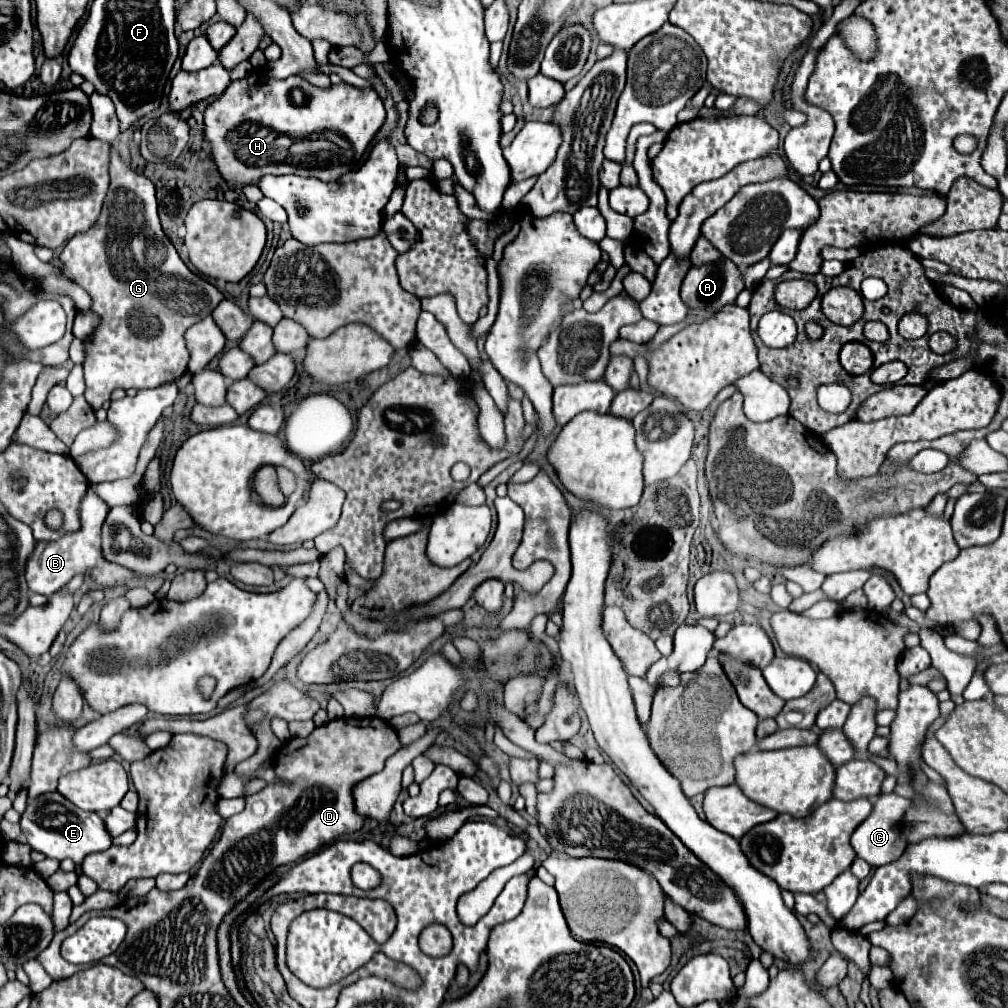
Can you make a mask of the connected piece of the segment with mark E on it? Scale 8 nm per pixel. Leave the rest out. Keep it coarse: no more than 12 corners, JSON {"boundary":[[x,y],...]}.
{"boundary":[[59,792],[29,800],[33,850],[81,864],[111,846],[103,820]]}

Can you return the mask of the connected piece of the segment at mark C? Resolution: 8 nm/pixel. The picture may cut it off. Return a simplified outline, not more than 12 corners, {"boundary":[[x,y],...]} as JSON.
{"boundary":[[879,794],[851,836],[873,868],[905,848],[901,822],[911,802]]}

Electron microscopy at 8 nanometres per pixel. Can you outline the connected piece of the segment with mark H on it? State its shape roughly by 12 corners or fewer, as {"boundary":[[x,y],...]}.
{"boundary":[[251,72],[207,106],[235,188],[359,166],[381,128],[371,86]]}

